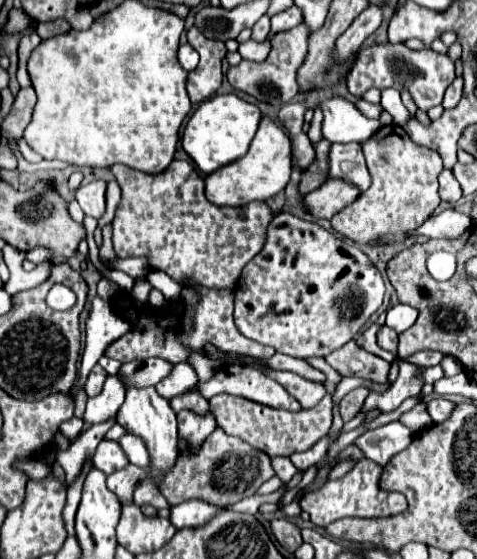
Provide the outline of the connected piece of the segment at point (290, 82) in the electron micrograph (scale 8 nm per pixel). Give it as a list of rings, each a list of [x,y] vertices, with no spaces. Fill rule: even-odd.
[[[297,25],[289,31],[273,35],[271,41],[271,53],[263,63],[253,63],[253,61],[241,61],[237,67],[227,69],[227,79],[229,83],[247,93],[253,95],[259,101],[271,103],[275,107],[281,107],[289,101],[293,101],[299,95],[299,85],[297,85],[297,71],[303,65],[307,57],[307,41],[309,41],[309,27],[307,25]]]

